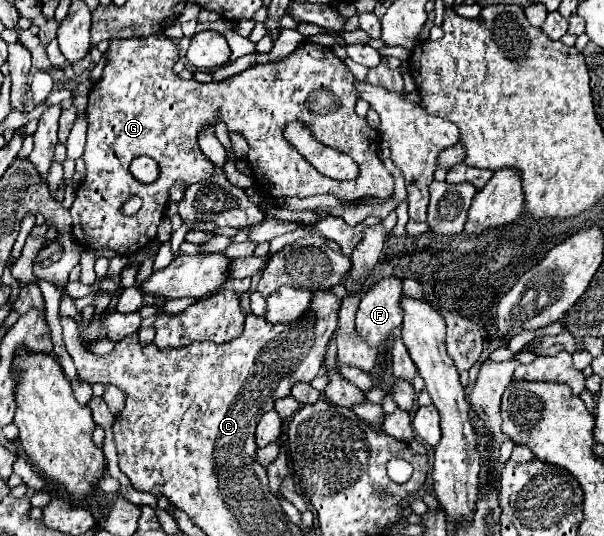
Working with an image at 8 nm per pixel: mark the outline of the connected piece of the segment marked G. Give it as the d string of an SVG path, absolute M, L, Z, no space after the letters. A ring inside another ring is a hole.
M154 33L154 35L148 35L148 37L112 39L112 41L110 41L110 47L108 47L108 51L106 51L106 57L108 57L108 65L104 67L104 75L102 75L102 79L92 87L92 91L90 91L90 95L88 95L88 109L86 109L86 117L88 117L88 139L86 139L86 151L84 151L86 179L84 179L82 185L78 187L76 199L74 199L74 207L72 207L72 211L70 211L70 213L72 213L72 235L76 237L78 243L88 245L90 249L112 249L112 251L116 251L116 253L120 253L120 255L130 255L130 253L136 253L138 249L150 245L150 241L156 237L158 223L160 223L162 217L164 217L164 207L166 207L166 203L168 203L168 191L170 191L170 187L172 187L172 183L174 183L172 177L166 177L166 179L164 179L162 173L180 173L180 181L186 181L186 185L196 183L196 181L202 181L202 179L208 179L208 177L214 173L214 165L206 159L206 155L202 153L202 149L200 149L200 145L196 143L196 139L198 139L198 127L202 127L202 125L206 125L206 123L212 123L212 125L214 125L214 115L216 115L216 113L222 115L222 119L224 119L228 131L240 133L247 139L250 144L248 163L250 163L250 167L252 167L252 171L254 171L256 183L258 183L258 187L260 187L266 195L270 195L270 197L274 197L274 199L278 199L278 197L306 198L328 194L334 195L334 197L338 197L338 199L356 201L356 199L366 199L366 197L382 197L382 199L386 199L386 197L390 197L390 195L394 193L394 177L384 169L382 161L378 159L378 145L376 145L376 143L380 143L380 135L378 135L378 131L374 131L374 129L366 123L366 119L358 117L356 111L354 111L356 101L358 101L358 95L354 95L354 83L352 83L352 81L354 81L354 75L350 73L350 69L348 69L348 67L332 53L332 49L328 49L328 47L322 47L322 45L316 45L316 43L304 43L304 45L300 45L292 55L288 55L288 57L282 59L282 61L252 65L252 67L248 67L246 71L242 71L240 75L230 77L230 79L226 79L226 81L222 81L222 83L216 83L216 81L212 81L212 83L198 83L198 81L184 81L184 79L180 79L180 77L172 71L174 63L179 59L179 51L172 45L172 41L170 41L166 35L162 35L162 33ZM292 119L298 119L298 121L306 123L306 125L312 129L312 135L314 135L320 143L324 143L324 145L328 145L328 147L332 147L332 149L338 149L338 151L342 151L342 153L354 157L354 161L358 163L358 169L360 169L358 179L356 179L356 181L334 181L334 179L328 179L328 177L324 177L322 173L318 173L316 169L310 169L310 163L308 163L306 159L302 159L302 155L292 155L292 147L282 139L282 127L284 127L288 121L292 121ZM140 155L148 155L148 157L152 157L152 159L158 163L158 167L160 167L160 177L158 177L154 183L148 183L148 185L146 185L146 183L140 183L140 181L136 181L136 179L132 177L132 173L128 171L130 161L132 161L134 157L140 157ZM132 195L138 195L138 197L142 199L142 207L140 207L140 211L138 211L136 215L124 215L120 209L122 209L122 205L124 205Z

